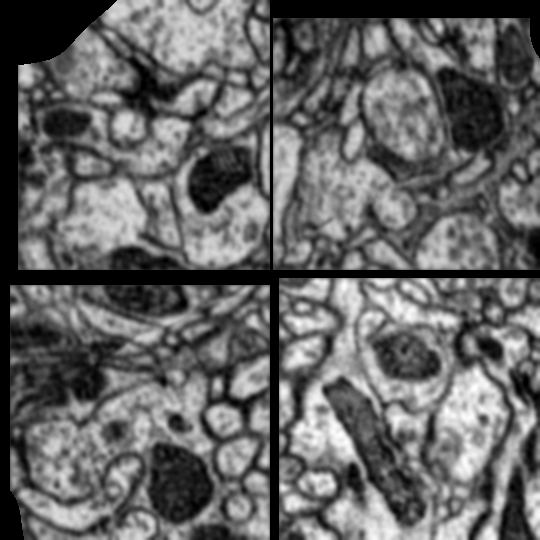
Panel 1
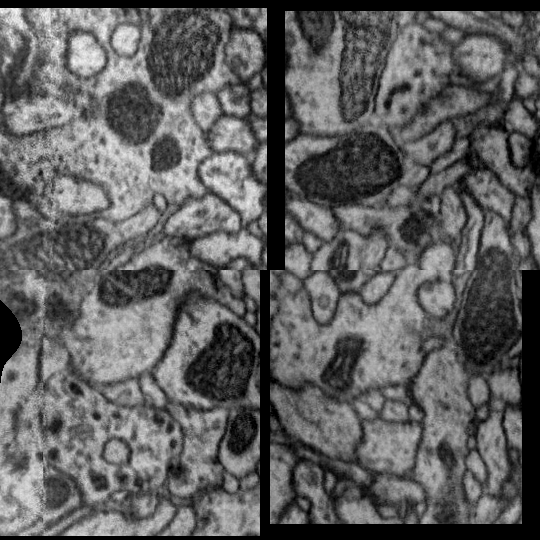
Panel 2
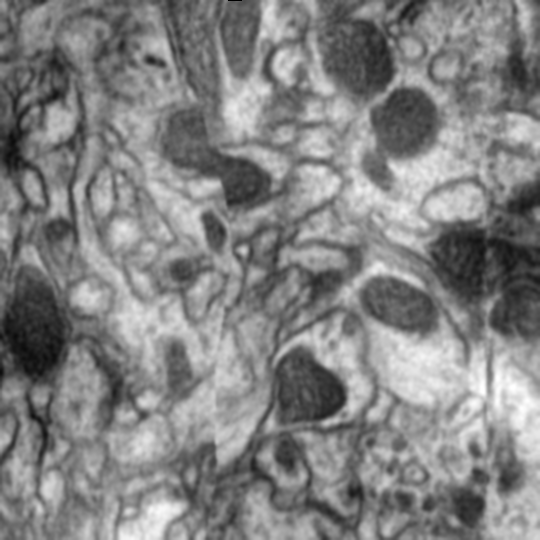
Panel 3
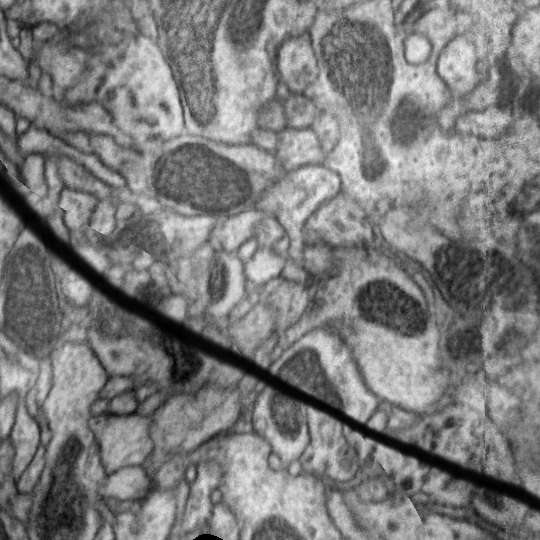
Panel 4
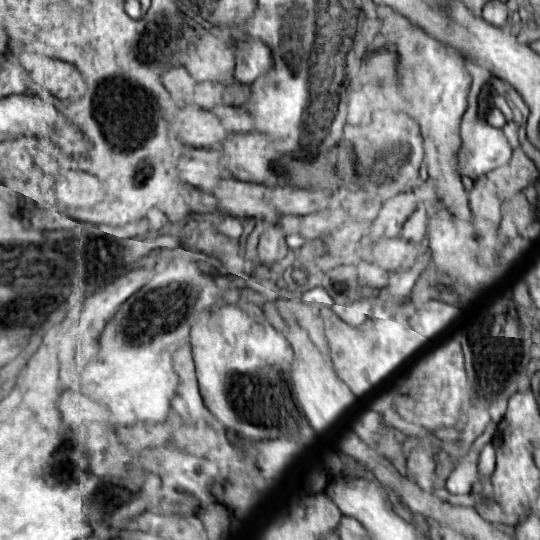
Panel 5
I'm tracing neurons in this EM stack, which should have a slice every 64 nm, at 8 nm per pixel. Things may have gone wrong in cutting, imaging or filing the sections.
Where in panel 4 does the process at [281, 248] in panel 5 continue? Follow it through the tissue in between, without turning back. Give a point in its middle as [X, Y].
[268, 231]

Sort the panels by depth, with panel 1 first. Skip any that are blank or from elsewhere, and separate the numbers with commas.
1, 5, 3, 2, 4

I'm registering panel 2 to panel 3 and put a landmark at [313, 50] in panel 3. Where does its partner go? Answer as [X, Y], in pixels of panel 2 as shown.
[224, 42]

